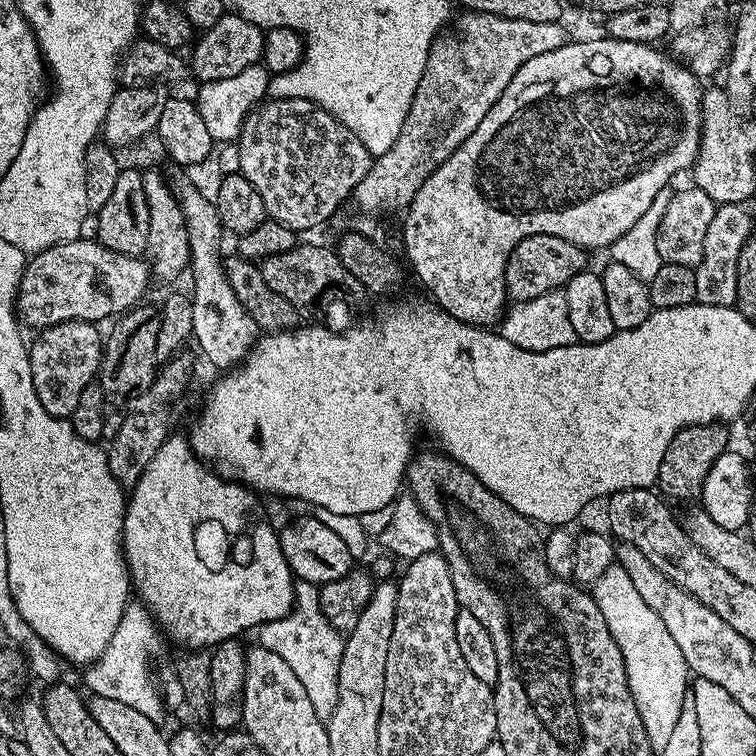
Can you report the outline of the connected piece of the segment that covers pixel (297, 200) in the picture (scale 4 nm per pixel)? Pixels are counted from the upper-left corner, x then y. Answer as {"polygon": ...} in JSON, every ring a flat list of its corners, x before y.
{"polygon":[[268,100,261,103,256,111,248,115,248,120,240,131,239,175,245,176,262,194,264,211,271,219,302,234,307,228,324,224,340,208,344,199,353,195,358,182,365,178,373,159,371,154,358,142,358,138,338,118,309,100]]}

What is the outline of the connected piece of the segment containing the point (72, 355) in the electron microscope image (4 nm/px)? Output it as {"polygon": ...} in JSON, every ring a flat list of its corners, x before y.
{"polygon":[[67,320,61,324,53,323,46,328,48,329,36,341,31,341,28,353,34,390,38,394,38,402,43,411,49,412,51,416,68,418,71,417,74,406,78,406,82,390,86,390,86,386,97,379,102,355,102,336,96,333,97,325,86,320]]}

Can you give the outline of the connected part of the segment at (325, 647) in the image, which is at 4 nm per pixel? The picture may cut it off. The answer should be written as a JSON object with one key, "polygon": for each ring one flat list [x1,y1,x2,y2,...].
{"polygon":[[305,580,293,585,295,608,281,619,274,619,261,625,258,630,261,647,272,649,298,677,313,703,314,712,322,721,327,721,333,713,338,698,337,674,343,652,341,633,335,631,323,616,319,606,319,587]]}

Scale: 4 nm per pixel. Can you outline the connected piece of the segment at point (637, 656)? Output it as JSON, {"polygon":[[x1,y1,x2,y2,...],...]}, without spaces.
{"polygon":[[615,563,594,586,594,595,598,610,610,626,610,634,622,650,626,662,628,685,634,694,634,700,642,714,646,734,653,749,661,750,666,746,669,735,682,712,683,695,690,690,690,671,682,651,678,648,669,630,658,616,638,594,637,587,630,582,623,566]]}

